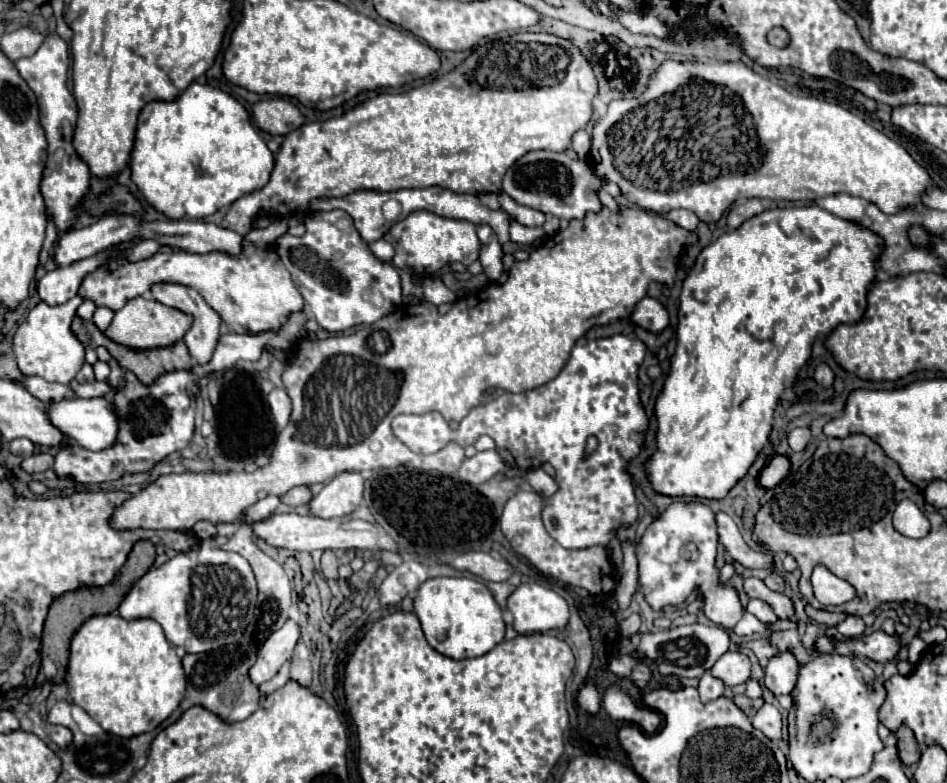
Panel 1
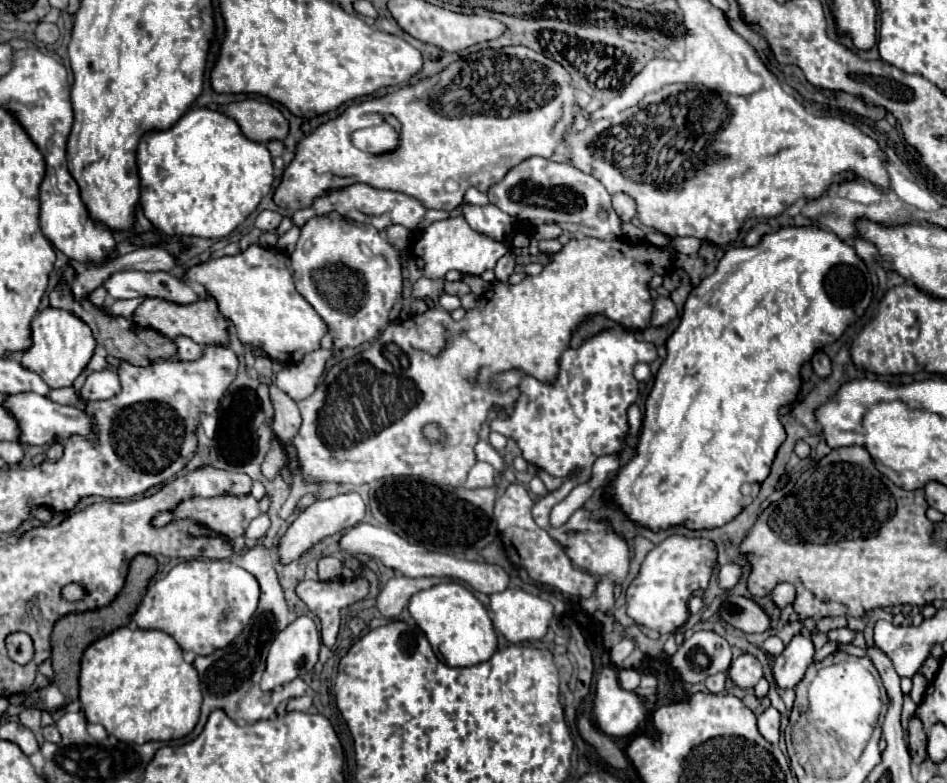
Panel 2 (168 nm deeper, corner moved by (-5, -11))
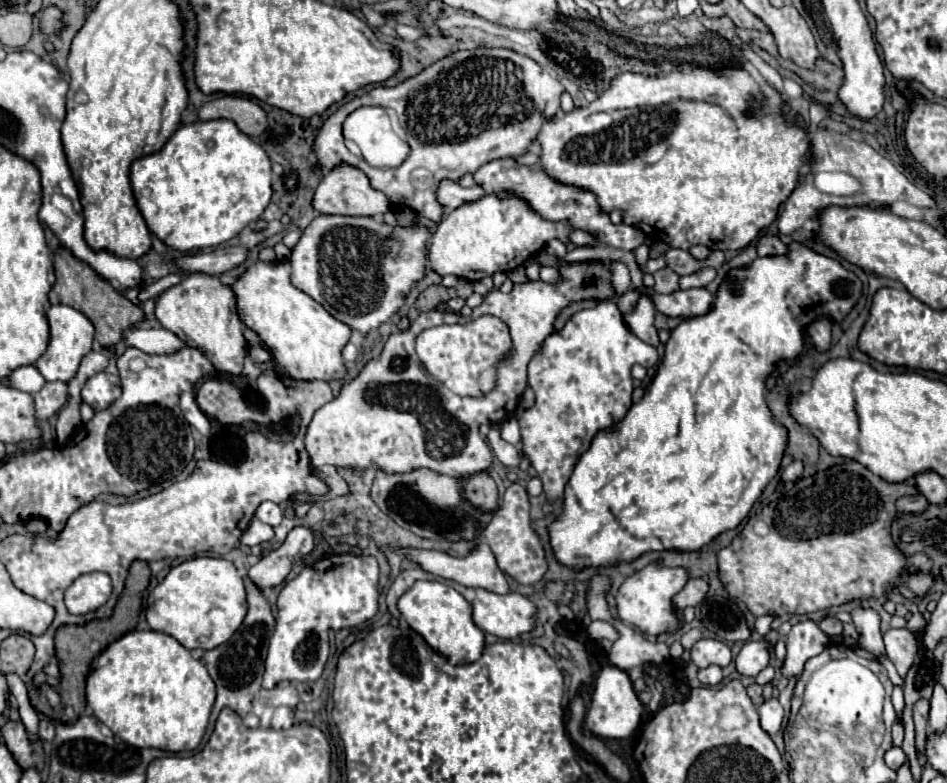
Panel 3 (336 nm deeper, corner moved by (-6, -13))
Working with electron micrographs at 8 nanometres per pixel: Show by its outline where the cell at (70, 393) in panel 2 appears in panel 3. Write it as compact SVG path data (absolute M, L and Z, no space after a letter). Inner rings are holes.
M46 382L46 386L34 394L34 416L38 420L48 420L68 400L68 386L64 382Z

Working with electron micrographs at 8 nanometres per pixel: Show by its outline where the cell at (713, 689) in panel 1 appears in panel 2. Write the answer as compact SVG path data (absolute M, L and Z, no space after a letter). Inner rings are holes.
M719 672L719 674L715 674L715 676L709 676L709 678L705 680L705 686L707 686L707 690L713 692L713 694L723 694L723 692L725 692L725 674Z

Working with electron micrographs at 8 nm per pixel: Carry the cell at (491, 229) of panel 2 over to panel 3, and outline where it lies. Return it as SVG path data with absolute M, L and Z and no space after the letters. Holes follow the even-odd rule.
M442 180L438 184L438 190L434 192L438 202L446 208L446 210L454 210L466 202L474 202L478 198L484 196L484 190L476 184L472 188L464 188L458 182L450 182L450 180Z

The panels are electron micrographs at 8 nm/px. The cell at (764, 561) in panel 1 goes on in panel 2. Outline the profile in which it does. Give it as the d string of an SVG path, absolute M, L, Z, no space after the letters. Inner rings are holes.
M725 564L721 566L721 572L719 572L719 586L721 588L733 588L739 580L741 580L741 566L739 564Z

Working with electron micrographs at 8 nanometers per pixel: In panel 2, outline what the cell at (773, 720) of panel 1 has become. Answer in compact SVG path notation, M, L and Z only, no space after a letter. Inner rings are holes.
M769 706L761 716L757 716L757 726L765 740L769 740L771 744L779 742L779 712L773 706Z

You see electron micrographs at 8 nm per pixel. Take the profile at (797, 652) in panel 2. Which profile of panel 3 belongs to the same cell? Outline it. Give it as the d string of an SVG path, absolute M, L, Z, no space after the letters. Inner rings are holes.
M802 620L794 624L786 636L788 654L782 666L784 676L786 678L800 676L806 660L812 656L818 656L828 644L830 644L830 638L818 628L814 620Z

